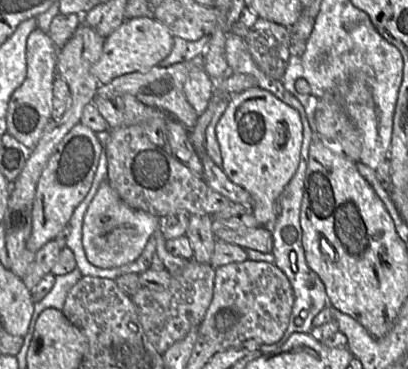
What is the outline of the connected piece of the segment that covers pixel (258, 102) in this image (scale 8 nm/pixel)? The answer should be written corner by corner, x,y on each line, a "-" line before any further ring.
258,86
236,96
216,126
223,159
222,170
252,197
252,213
261,227
272,231
277,219
276,203
294,176
303,140
303,126
297,110

